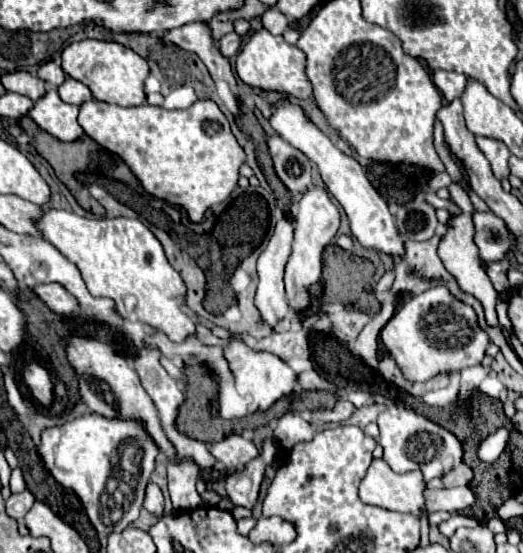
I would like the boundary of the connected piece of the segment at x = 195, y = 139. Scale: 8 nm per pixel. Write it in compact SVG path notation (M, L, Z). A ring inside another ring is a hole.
M90 99L80 105L78 123L90 139L94 139L110 153L116 153L130 167L130 171L142 183L146 193L182 207L188 213L190 221L194 223L202 219L206 209L222 203L230 195L230 191L238 183L238 169L246 161L244 149L238 145L236 137L232 135L224 113L210 99L200 99L188 109L180 109L180 111L168 111L164 107L154 107L154 105L120 107Z

